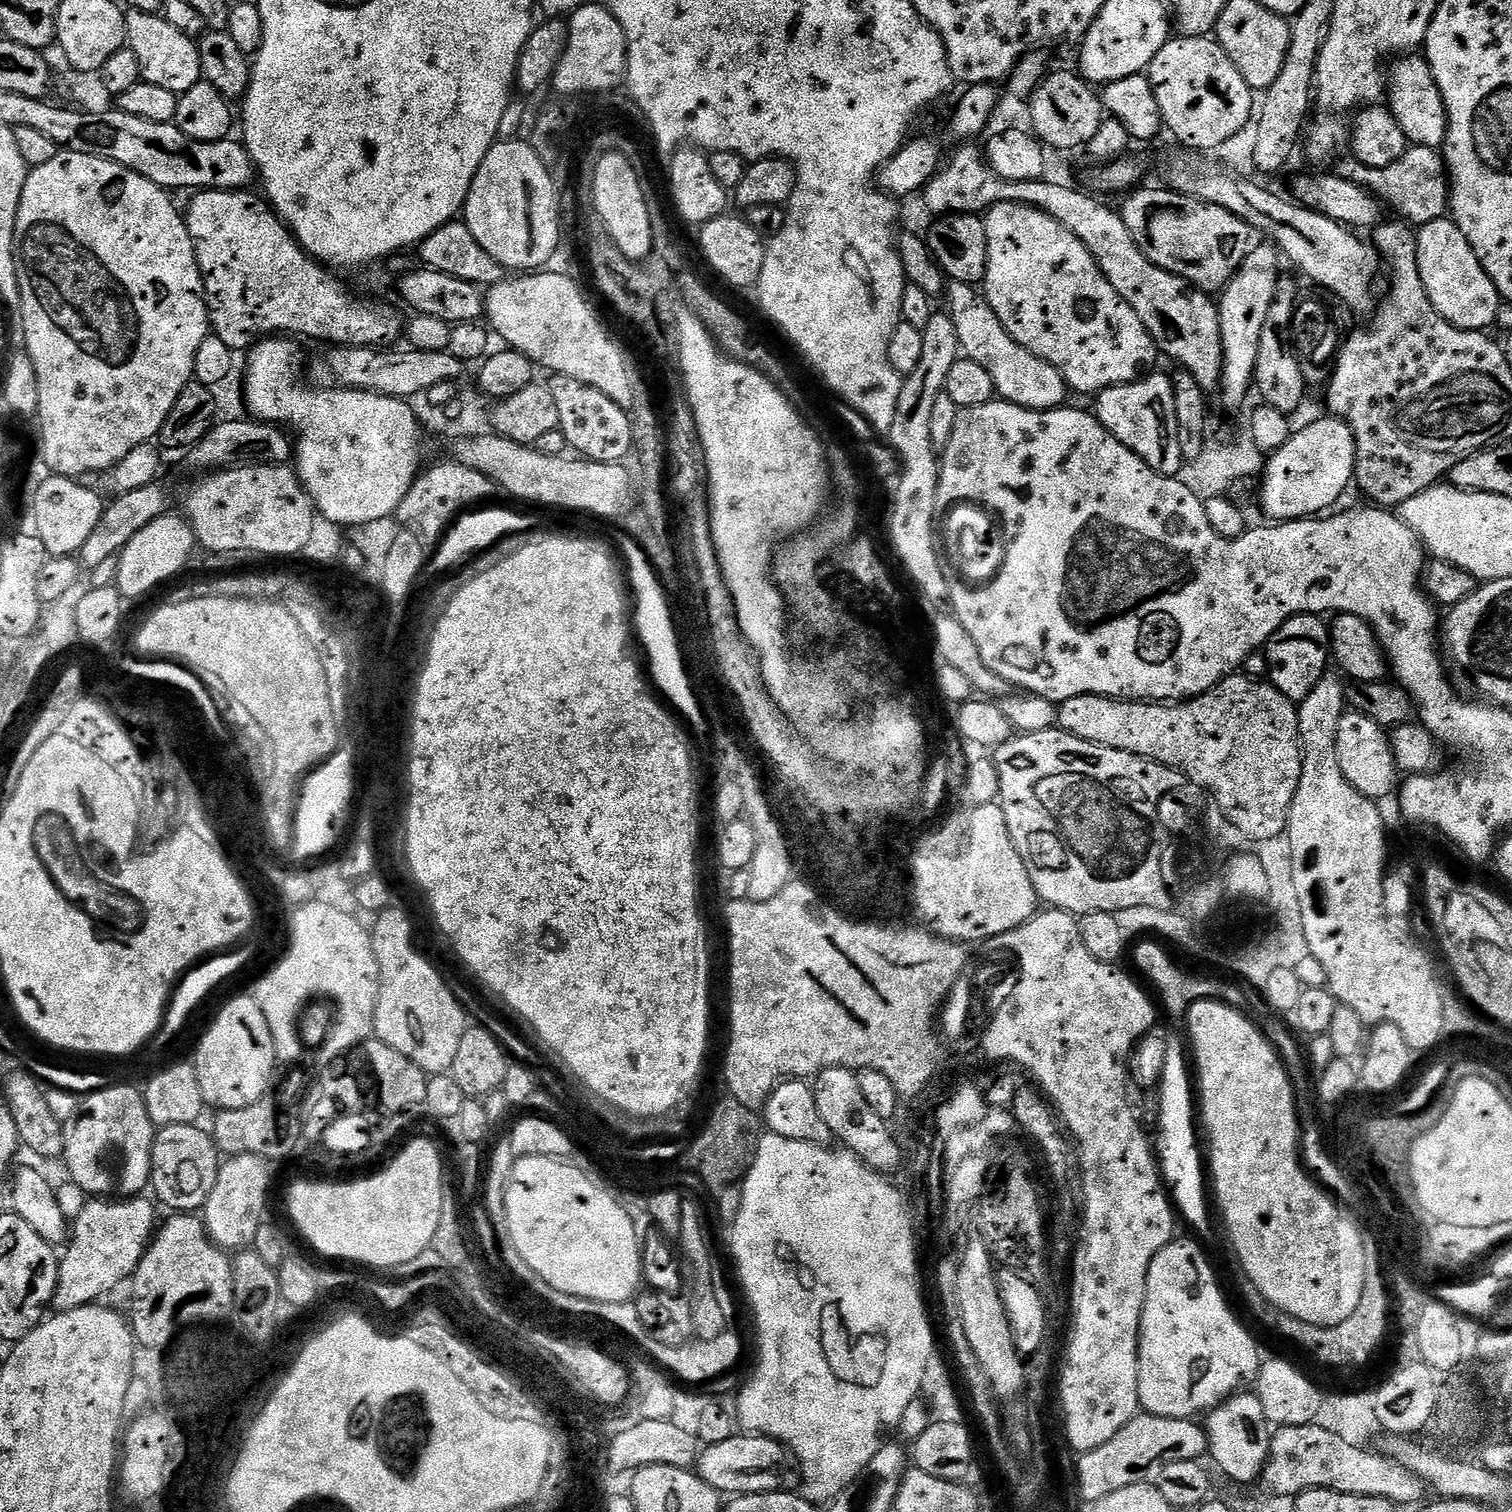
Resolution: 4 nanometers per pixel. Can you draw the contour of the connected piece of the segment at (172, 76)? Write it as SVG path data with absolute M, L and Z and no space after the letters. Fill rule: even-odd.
M132 10L125 15L124 21L128 35L126 44L134 58L138 58L143 83L162 86L177 94L201 83L200 50L193 37L174 30L174 26L170 26L170 22L166 22L160 14Z

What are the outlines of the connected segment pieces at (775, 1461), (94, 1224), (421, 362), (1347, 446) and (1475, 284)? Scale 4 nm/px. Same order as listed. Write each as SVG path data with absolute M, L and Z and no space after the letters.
M737 1434L730 1436L724 1442L705 1447L699 1453L696 1473L708 1486L726 1496L770 1492L781 1487L780 1471L784 1468L784 1456L786 1457L786 1449L778 1440L759 1434Z
M143 1195L131 1198L92 1198L71 1225L67 1241L68 1257L60 1260L60 1273L51 1307L65 1312L95 1304L107 1292L127 1281L136 1271L138 1262L158 1227L157 1205Z
M332 346L327 349L328 351L328 372L332 375L331 383L341 388L353 388L354 390L362 390L363 392L376 392L380 396L399 396L401 398L413 398L419 394L426 394L430 390L430 386L438 386L438 382L446 382L447 380L456 382L459 381L459 376L463 374L466 368L465 361L454 358L447 350L442 352L431 352L430 350L418 350L412 348L408 352L392 352L396 350L385 350L384 348L354 348L351 346Z
M1328 414L1325 415L1325 420L1316 420L1313 424L1308 424L1305 428L1300 428L1291 433L1289 435L1288 440L1284 443L1276 452L1271 453L1267 457L1268 465L1264 468L1264 480L1262 476L1262 483L1259 485L1258 491L1258 504L1261 504L1264 507L1264 512L1276 522L1283 522L1286 520L1306 520L1309 518L1319 517L1321 514L1327 513L1329 510L1335 509L1337 505L1336 503L1340 500L1340 495L1343 494L1344 491L1347 490L1348 484L1353 483L1354 477L1356 475L1356 443L1352 438L1352 432L1349 431L1348 425L1344 423L1342 420L1337 420L1335 416Z
M1449 217L1435 219L1417 229L1416 245L1418 246L1418 272L1422 278L1422 284L1426 287L1427 297L1434 310L1446 322L1458 329L1470 329L1472 331L1485 331L1495 325L1497 310L1501 308L1502 301L1492 279L1486 274L1481 263L1477 260L1473 248L1466 241L1455 221Z

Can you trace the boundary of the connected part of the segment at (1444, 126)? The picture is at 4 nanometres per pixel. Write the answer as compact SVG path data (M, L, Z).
M1408 54L1397 59L1392 69L1386 72L1386 107L1406 134L1409 145L1439 149L1448 132L1448 116L1444 110L1444 99L1432 77L1427 59Z

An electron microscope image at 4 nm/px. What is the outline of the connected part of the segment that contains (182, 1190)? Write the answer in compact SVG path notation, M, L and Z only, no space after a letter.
M196 1124L166 1126L157 1131L152 1143L151 1191L156 1191L155 1199L161 1205L172 1208L176 1214L192 1214L203 1209L208 1201L210 1190L220 1173L222 1153L215 1140L207 1131Z

